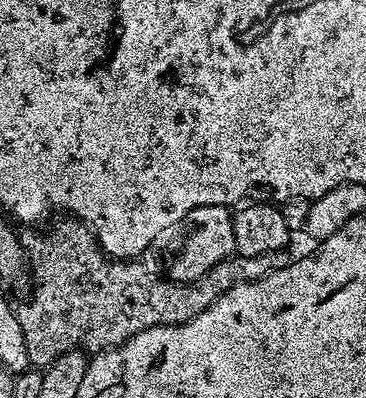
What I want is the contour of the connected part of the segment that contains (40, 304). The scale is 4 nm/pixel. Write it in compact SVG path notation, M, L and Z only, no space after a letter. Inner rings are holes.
M71 216L61 218L64 219L53 230L48 230L45 234L25 233L22 238L30 271L32 299L24 311L19 311L18 317L26 344L26 356L29 363L36 368L48 366L70 347L80 347L88 352L113 350L146 328L177 326L180 322L189 322L194 316L206 312L206 308L210 308L210 304L214 304L218 296L230 292L230 288L262 280L262 276L270 276L270 272L278 272L294 261L293 255L288 255L287 249L262 252L262 256L242 256L235 253L231 258L214 264L214 268L210 268L210 272L206 272L206 276L202 276L197 282L181 285L167 276L155 278L154 275L147 274L143 261L108 257L86 223Z

